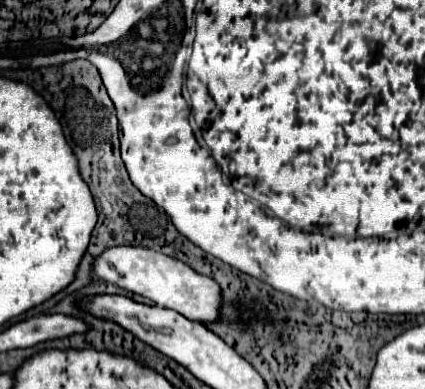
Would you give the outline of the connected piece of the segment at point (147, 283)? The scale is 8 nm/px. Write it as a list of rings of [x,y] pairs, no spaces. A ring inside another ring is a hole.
[[[134,246],[108,248],[102,256],[96,258],[94,274],[132,294],[150,298],[160,308],[170,308],[186,316],[188,320],[200,324],[218,322],[218,316],[222,316],[222,288],[218,282],[192,270],[190,266],[172,256],[148,248],[134,248]]]

